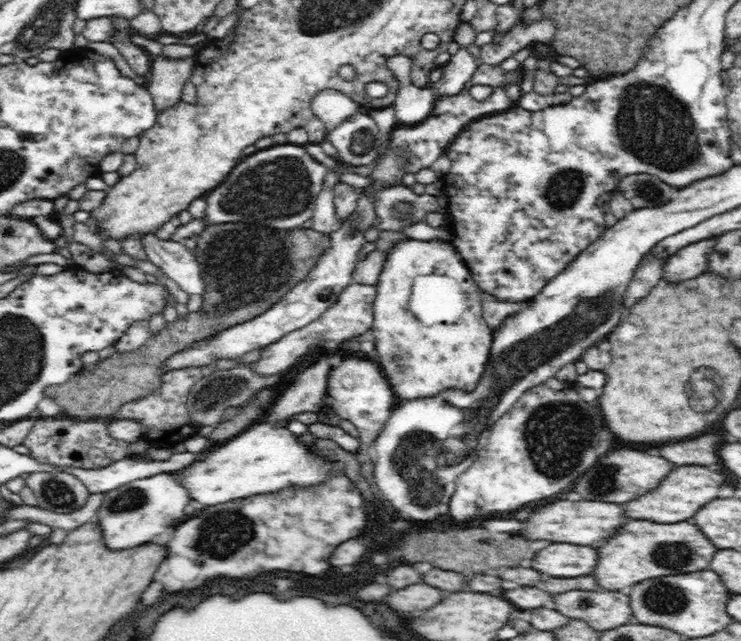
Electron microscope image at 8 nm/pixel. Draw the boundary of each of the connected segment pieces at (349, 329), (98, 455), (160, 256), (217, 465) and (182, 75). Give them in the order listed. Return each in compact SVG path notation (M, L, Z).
M352 283L348 285L338 297L336 304L328 307L316 320L302 328L286 333L280 340L261 349L260 358L251 363L251 369L260 376L274 376L290 368L300 356L310 349L326 344L331 346L337 342L344 342L347 338L358 336L370 330L373 324L373 304L376 298L376 285Z
M39 417L34 421L36 421L34 428L30 430L30 434L26 436L22 444L29 448L30 456L41 464L96 470L96 468L105 468L130 456L129 442L114 439L108 433L108 424L100 419L78 420L68 417Z
M155 233L137 236L144 239L145 259L158 266L168 278L175 280L184 292L198 296L206 294L206 281L202 278L194 250L176 241L160 239Z
M266 422L250 425L209 452L202 462L194 462L188 470L184 468L184 476L180 480L182 486L186 486L194 500L214 506L218 502L282 490L282 486L290 486L290 482L298 482L300 486L322 482L322 478L326 478L326 470L322 466L324 458L300 444L300 438L292 436L284 424L286 422L278 422L276 426Z
M196 54L190 58L167 58L160 55L152 58L150 82L146 85L152 95L157 112L171 107L180 101L184 84L190 80Z

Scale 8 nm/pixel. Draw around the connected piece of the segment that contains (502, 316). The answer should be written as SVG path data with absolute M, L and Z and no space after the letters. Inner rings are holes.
M481 291L481 301L483 317L487 325L494 332L500 332L500 327L509 317L514 317L518 313L524 312L525 309L532 308L532 299L526 299L522 302L514 302L513 300L504 300L494 297Z

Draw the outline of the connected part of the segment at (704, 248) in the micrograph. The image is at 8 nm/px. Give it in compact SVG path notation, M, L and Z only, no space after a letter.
M714 237L708 238L689 244L670 255L664 264L664 280L670 284L678 284L700 276L708 266L707 254L714 245Z

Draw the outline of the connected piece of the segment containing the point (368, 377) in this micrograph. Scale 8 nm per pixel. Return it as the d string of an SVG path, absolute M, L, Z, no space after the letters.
M346 358L340 364L331 366L326 376L326 385L328 385L328 406L344 420L350 420L356 428L362 432L360 440L364 444L370 444L374 438L380 434L396 404L394 392L388 384L388 379L376 364L368 360L358 360L358 358Z

